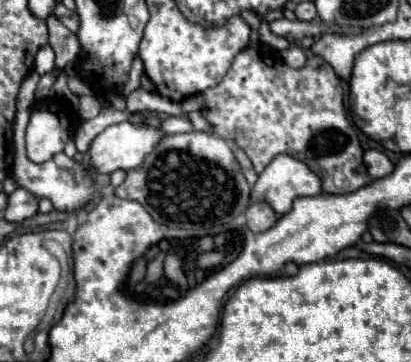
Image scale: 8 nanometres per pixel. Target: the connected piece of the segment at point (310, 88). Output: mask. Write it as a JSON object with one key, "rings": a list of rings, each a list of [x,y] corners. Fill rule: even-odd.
{"rings":[[[242,49],[224,79],[204,93],[204,115],[212,123],[212,133],[222,139],[234,141],[254,163],[256,173],[262,173],[264,167],[280,153],[288,153],[304,161],[316,175],[322,179],[322,189],[326,193],[352,193],[360,187],[372,183],[366,165],[362,163],[362,147],[356,131],[348,123],[344,113],[344,95],[342,85],[330,63],[326,63],[320,55],[312,55],[302,69],[292,69],[282,63],[282,59],[268,57],[256,49]]]}

